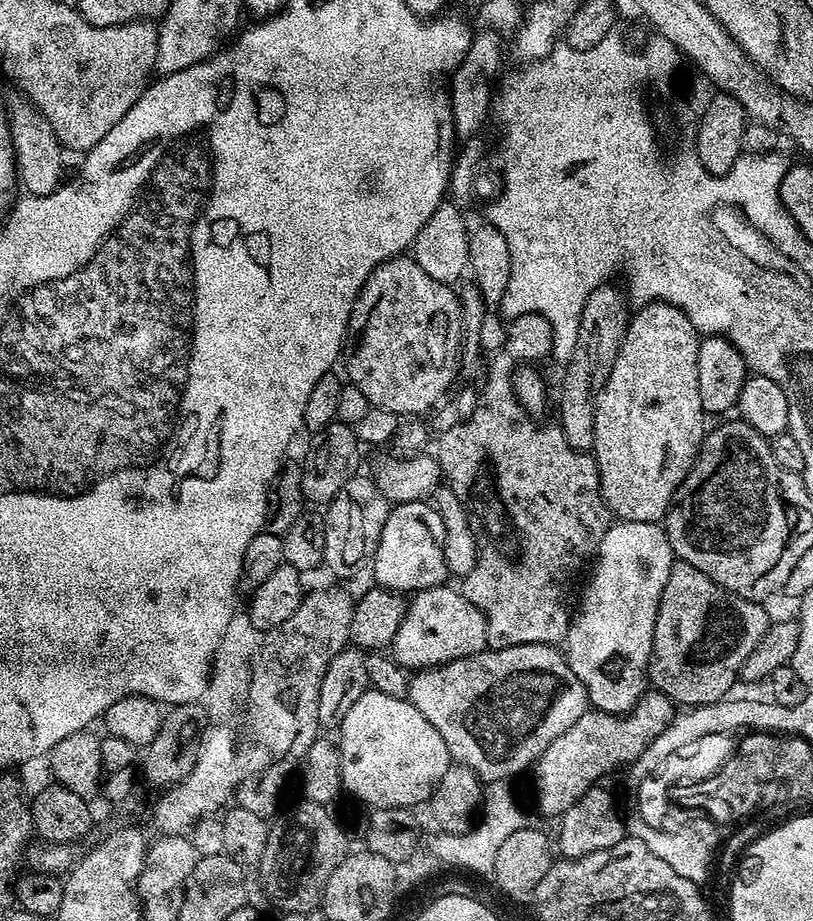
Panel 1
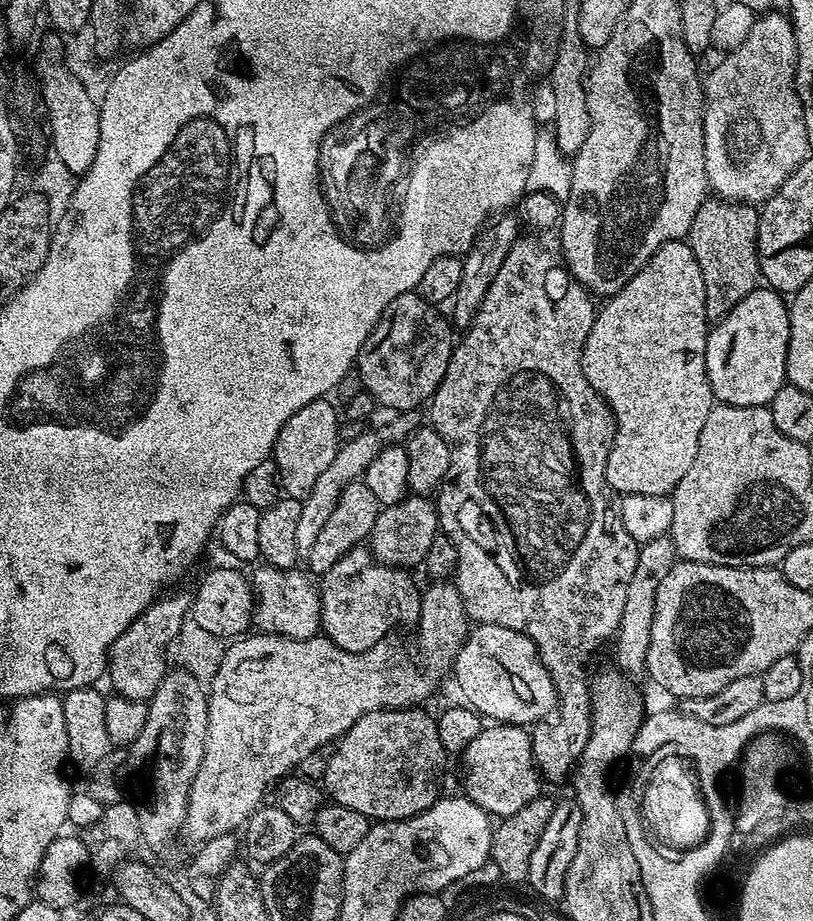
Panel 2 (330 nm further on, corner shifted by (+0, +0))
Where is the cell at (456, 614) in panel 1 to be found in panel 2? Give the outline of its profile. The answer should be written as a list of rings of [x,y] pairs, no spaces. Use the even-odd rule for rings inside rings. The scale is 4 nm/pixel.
[[[476,624],[456,652],[451,675],[456,676],[456,684],[460,687],[461,694],[465,696],[463,699],[467,707],[475,708],[481,717],[492,722],[531,726],[551,717],[558,704],[556,687],[542,662],[535,642],[526,638],[526,634],[518,634],[518,630],[510,630],[506,626]]]

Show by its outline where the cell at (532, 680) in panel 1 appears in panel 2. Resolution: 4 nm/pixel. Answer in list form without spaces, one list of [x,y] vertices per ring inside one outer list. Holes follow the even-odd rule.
[[[367,547],[351,548],[330,570],[319,577],[320,623],[323,635],[334,641],[342,650],[365,652],[374,647],[379,640],[385,639],[393,631],[395,624],[415,625],[420,617],[421,589],[411,580],[409,573],[403,568],[395,568],[376,559]]]

